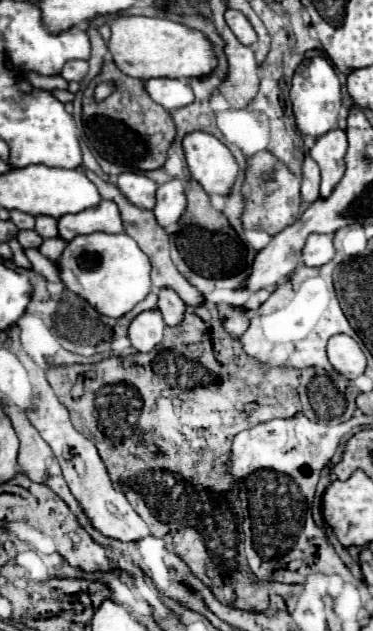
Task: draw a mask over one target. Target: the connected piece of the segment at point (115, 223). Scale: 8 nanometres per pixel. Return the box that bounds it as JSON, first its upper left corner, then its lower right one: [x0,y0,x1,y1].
[59,201,121,241]

